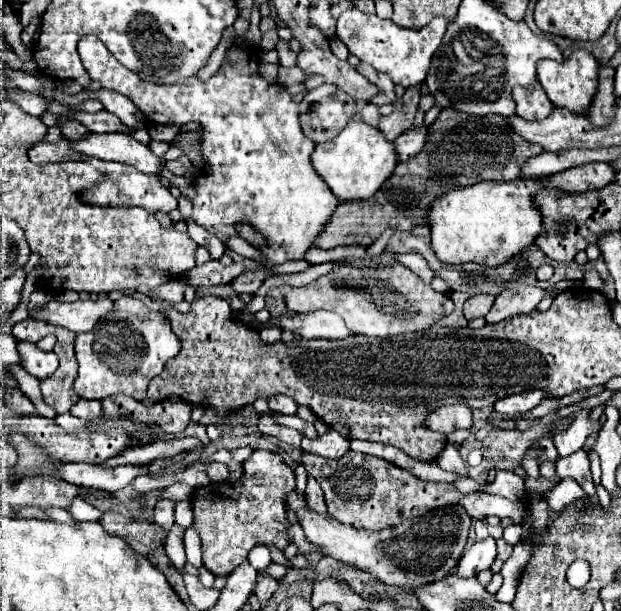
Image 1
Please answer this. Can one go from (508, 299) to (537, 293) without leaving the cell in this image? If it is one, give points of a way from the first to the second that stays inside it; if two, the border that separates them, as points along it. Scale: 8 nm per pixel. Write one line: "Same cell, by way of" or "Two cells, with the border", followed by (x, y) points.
Same cell, by way of (519, 305)

